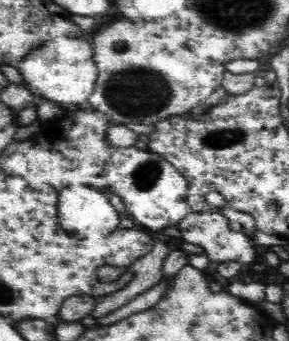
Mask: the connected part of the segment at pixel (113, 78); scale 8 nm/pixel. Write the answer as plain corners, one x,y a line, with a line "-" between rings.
115,21
115,23
103,27
103,29
97,31
95,35
90,35
90,42
93,51
95,51
93,59
95,59
94,63
96,63
98,69
98,78
95,89
89,96
89,105
91,105
95,111
99,111
99,113
102,113
102,115
107,117
111,124
119,123
119,125
121,125
121,123
143,123
143,125
154,125
157,124
157,121
164,121
167,117
188,113
189,110
193,109
198,103
205,101
211,93
215,93
215,89
222,85
223,74
226,72
223,63
210,60
203,55
194,55
189,48
185,48
182,45
175,45
175,43
171,43
167,37
159,37
157,33
149,33
145,27
137,27
137,25
131,23
131,21

